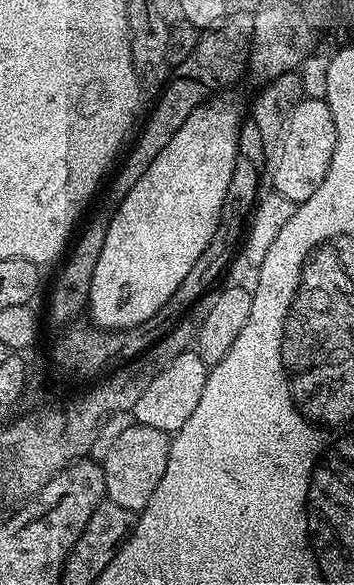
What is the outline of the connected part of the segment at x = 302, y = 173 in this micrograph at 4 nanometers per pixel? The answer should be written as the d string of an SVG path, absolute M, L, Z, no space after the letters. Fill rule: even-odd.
M302 97L301 102L295 104L295 109L291 111L291 121L288 122L286 134L283 136L283 152L280 153L280 159L271 168L272 189L287 196L287 200L295 204L305 202L314 194L315 188L323 184L327 176L327 168L331 168L331 156L335 156L335 119L331 116L331 108L324 98Z

